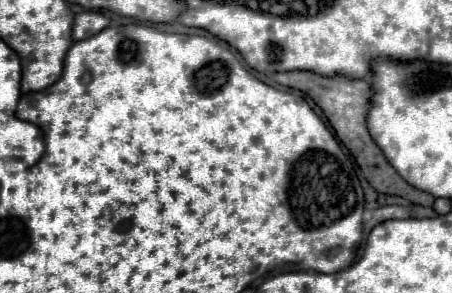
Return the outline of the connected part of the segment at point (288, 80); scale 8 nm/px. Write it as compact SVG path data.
M294 70L294 72L274 72L272 80L282 84L282 86L290 86L296 90L302 90L304 94L308 94L326 114L328 122L332 124L332 128L336 130L336 136L340 138L340 142L350 150L350 154L354 156L354 160L358 162L362 174L366 176L368 184L376 190L376 192L384 192L384 194L394 194L394 196L402 196L406 200L410 200L412 204L420 204L420 206L432 206L434 204L434 196L416 190L414 186L406 184L396 172L394 168L386 162L382 150L378 150L376 142L370 138L368 130L366 130L366 110L370 108L368 100L370 100L370 78L360 78L360 80L352 80L346 78L342 74L336 76L322 76L316 72L308 72L308 70Z

